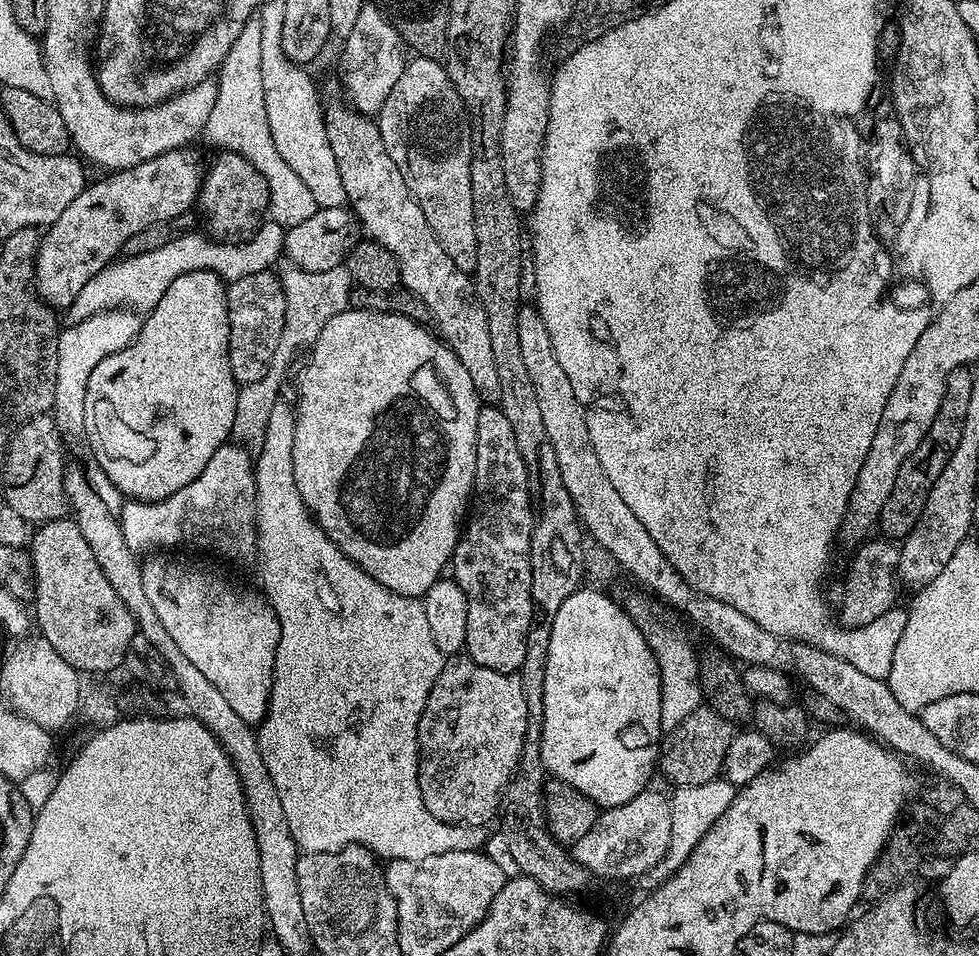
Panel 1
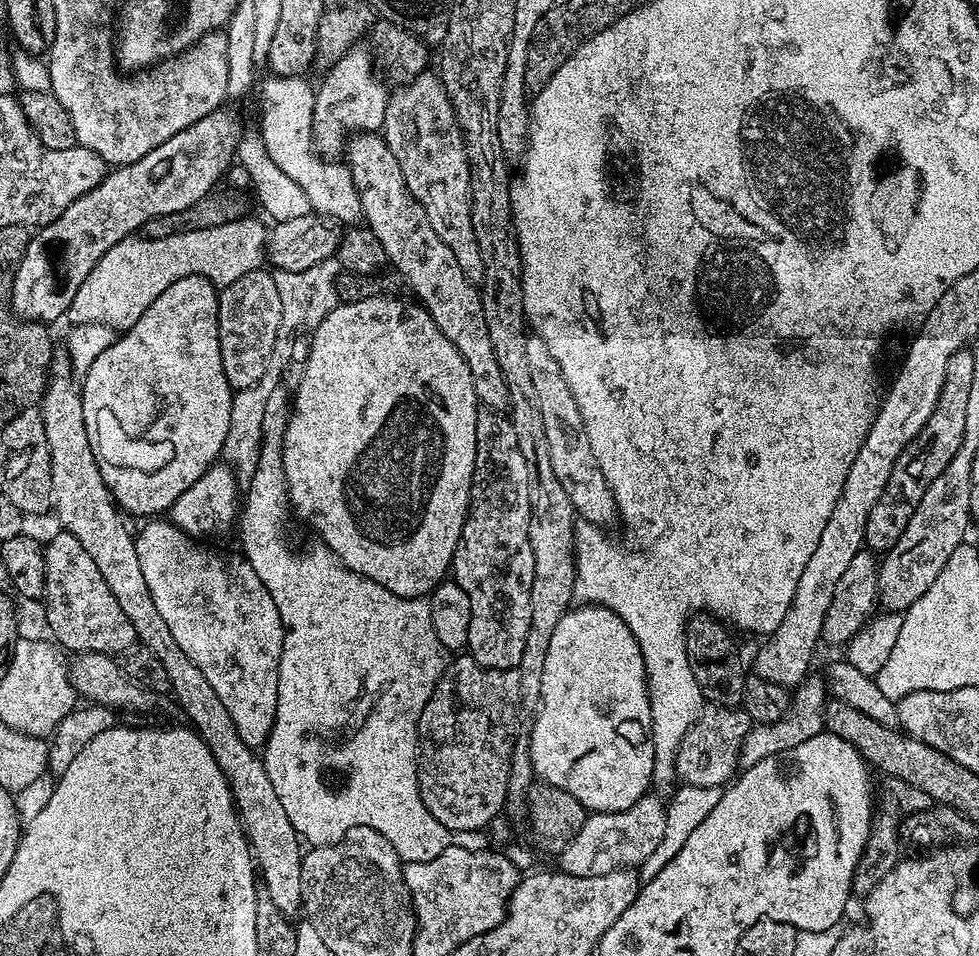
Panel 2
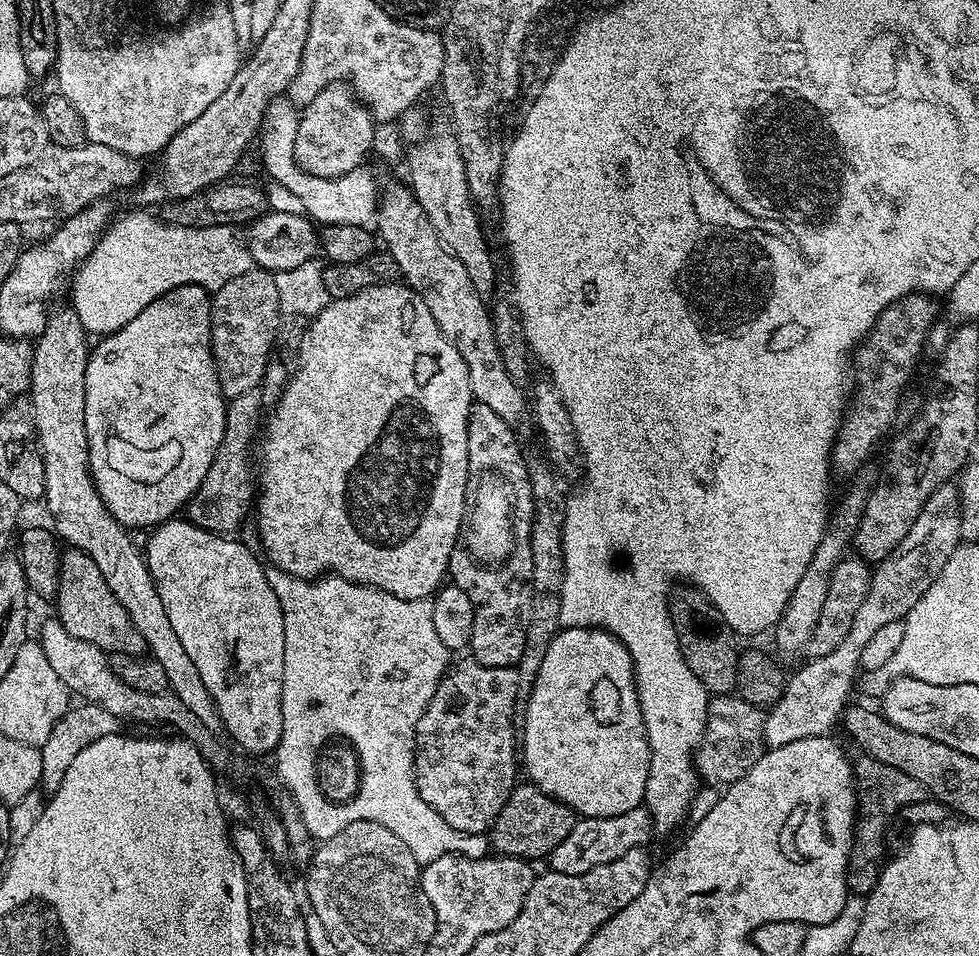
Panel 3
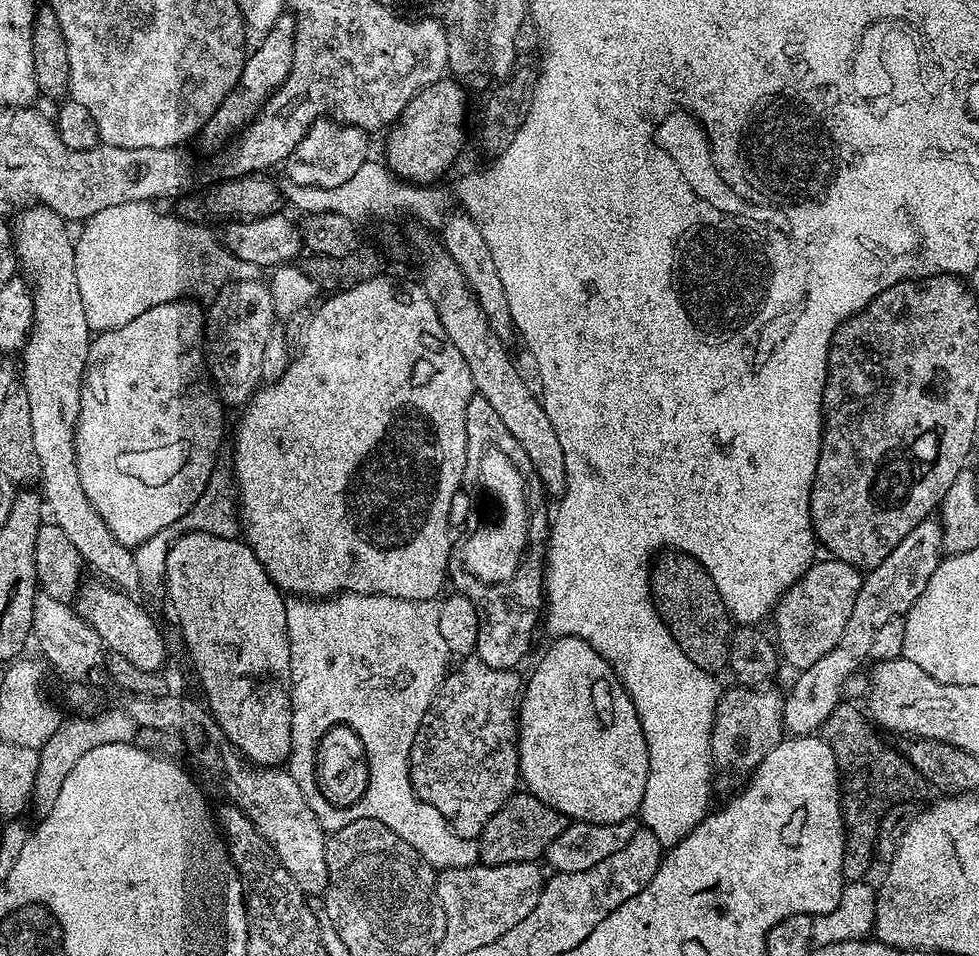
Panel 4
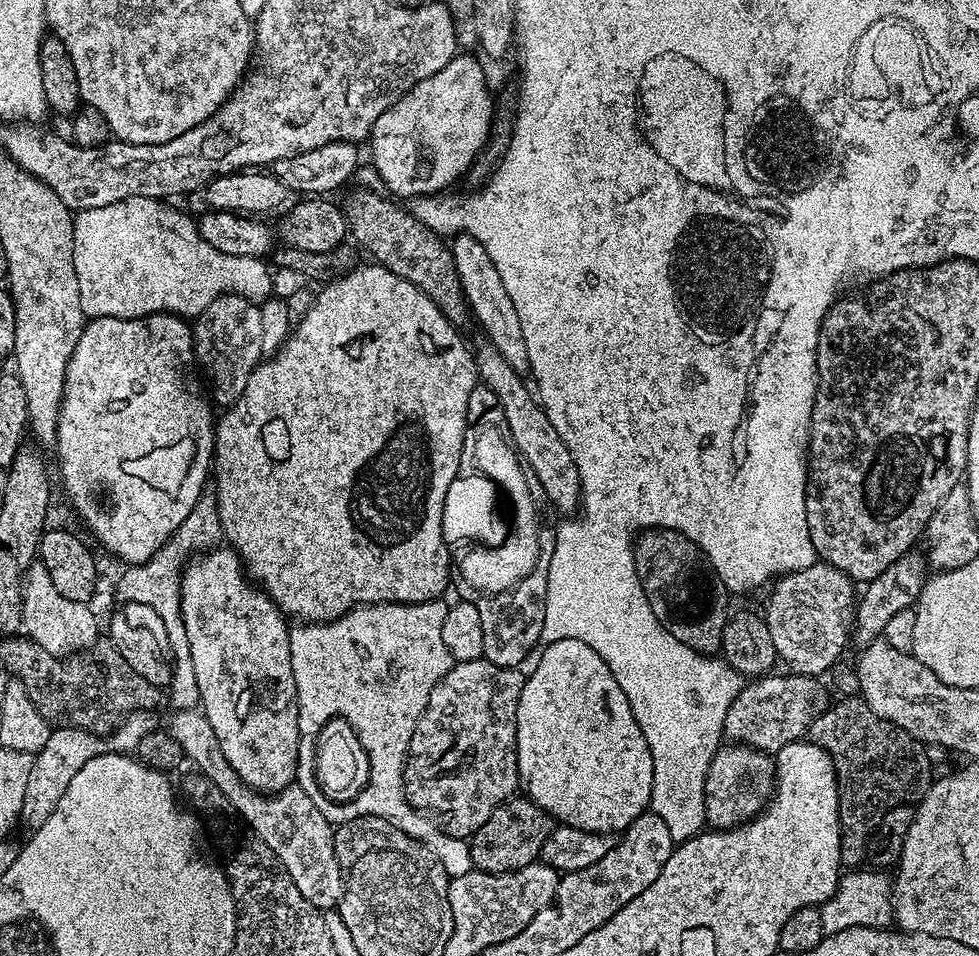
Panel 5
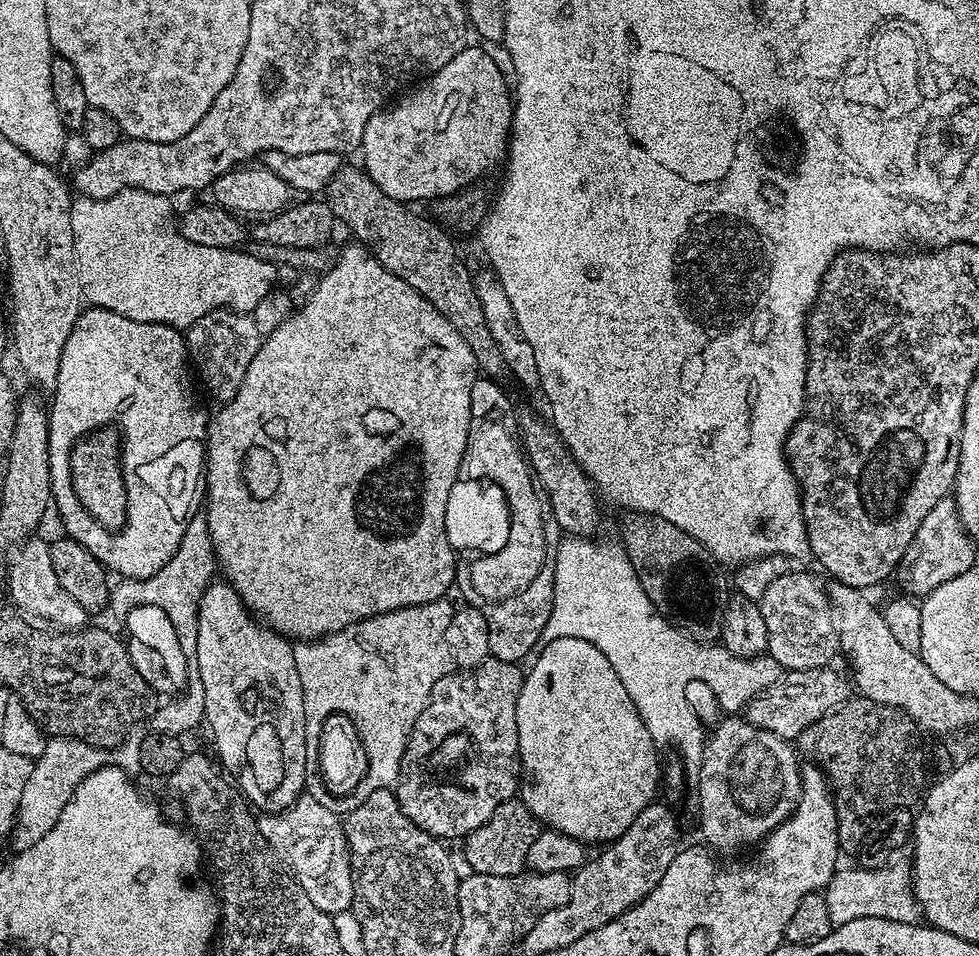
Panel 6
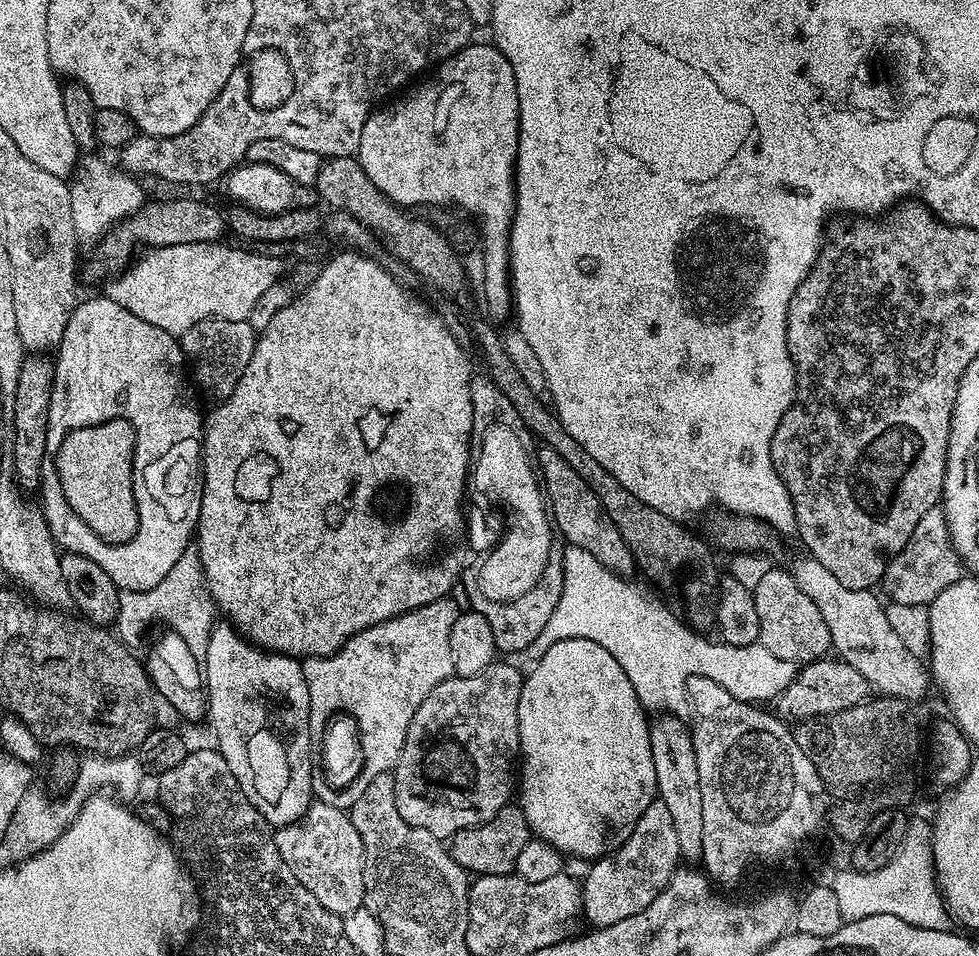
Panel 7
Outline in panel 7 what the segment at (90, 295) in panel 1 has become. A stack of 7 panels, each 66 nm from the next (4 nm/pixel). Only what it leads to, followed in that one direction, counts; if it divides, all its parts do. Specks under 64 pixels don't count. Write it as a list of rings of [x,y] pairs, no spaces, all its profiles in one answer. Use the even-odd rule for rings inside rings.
[[[100,160],[90,161],[88,168],[84,165],[84,162],[77,163],[74,169],[74,179],[68,184],[68,193],[70,194],[70,218],[74,218],[74,230],[76,231],[77,237],[79,237],[81,241],[99,241],[100,237],[103,236],[114,223],[112,208],[128,208],[124,210],[135,210],[144,207],[146,197],[144,197],[144,188],[139,182],[141,183],[135,175],[129,174],[123,170],[111,172]],[[224,243],[175,244],[145,251],[144,257],[141,255],[133,259],[123,272],[107,281],[109,284],[106,295],[120,306],[126,306],[130,314],[138,314],[142,322],[150,322],[150,326],[158,326],[158,330],[166,330],[177,338],[186,330],[190,330],[190,326],[194,326],[199,320],[247,320],[254,310],[254,302],[258,302],[265,290],[270,290],[270,286],[281,280],[281,257],[267,256],[264,253],[267,251],[264,250],[247,252],[244,249],[247,247],[231,248]]]

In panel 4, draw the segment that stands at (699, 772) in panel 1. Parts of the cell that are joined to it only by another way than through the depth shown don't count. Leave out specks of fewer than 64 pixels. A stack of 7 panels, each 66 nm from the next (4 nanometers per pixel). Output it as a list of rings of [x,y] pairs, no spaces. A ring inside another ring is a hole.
[[[732,686],[728,693],[725,691],[719,697],[712,723],[713,765],[744,773],[755,770],[762,758],[785,739],[784,699],[772,686]]]

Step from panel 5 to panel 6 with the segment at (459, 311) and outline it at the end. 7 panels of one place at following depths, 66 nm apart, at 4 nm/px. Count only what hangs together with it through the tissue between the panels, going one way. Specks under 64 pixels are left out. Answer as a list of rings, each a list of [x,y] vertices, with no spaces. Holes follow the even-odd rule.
[[[341,166],[327,186],[326,203],[331,206],[337,221],[343,227],[345,224],[356,235],[353,237],[371,252],[375,260],[382,262],[382,266],[386,266],[390,274],[398,274],[402,282],[414,286],[414,290],[418,290],[418,294],[425,296],[444,315],[446,322],[450,322],[450,326],[454,326],[454,330],[462,334],[466,346],[470,346],[470,351],[474,354],[477,369],[487,379],[500,382],[503,381],[503,376],[509,375],[506,358],[502,358],[502,350],[498,350],[494,338],[490,335],[490,326],[486,326],[486,314],[482,314],[482,306],[474,290],[473,273],[471,271],[468,273],[468,268],[464,265],[459,250],[452,245],[453,237],[441,225],[427,215],[416,217],[408,209],[411,207],[405,201],[390,198],[390,194],[383,192],[360,166],[356,168]]]

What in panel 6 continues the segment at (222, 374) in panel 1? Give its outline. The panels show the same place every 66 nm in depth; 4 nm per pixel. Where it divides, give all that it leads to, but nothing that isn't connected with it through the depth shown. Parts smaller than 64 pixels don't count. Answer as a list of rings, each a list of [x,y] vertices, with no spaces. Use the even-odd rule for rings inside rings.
[[[85,307],[81,311],[74,330],[70,330],[70,338],[66,338],[66,346],[62,346],[62,362],[58,362],[58,378],[56,379],[56,387],[51,393],[51,396],[53,395],[52,400],[50,399],[50,427],[52,433],[50,434],[48,461],[50,462],[50,490],[52,491],[54,512],[60,515],[60,520],[64,523],[65,530],[68,531],[65,532],[67,539],[86,546],[86,550],[90,550],[90,554],[94,554],[94,558],[98,558],[98,562],[102,562],[109,573],[116,575],[117,572],[117,577],[130,580],[145,580],[154,574],[158,574],[158,570],[162,570],[162,566],[166,566],[166,562],[170,562],[174,550],[178,550],[182,534],[186,534],[186,526],[190,526],[192,519],[201,511],[202,477],[206,472],[206,441],[208,439],[210,416],[209,413],[206,414],[200,409],[200,404],[196,401],[195,394],[192,393],[192,384],[188,381],[188,372],[190,376],[188,345],[185,333],[181,329],[171,328],[165,324],[134,322],[134,318],[122,318],[122,314],[114,314],[114,310],[106,310],[105,308]],[[105,426],[115,426],[122,437],[120,469],[126,482],[126,522],[122,530],[103,528],[88,513],[86,506],[82,506],[82,502],[78,502],[78,494],[74,494],[74,482],[70,470],[72,447],[76,445],[76,441],[87,436],[88,433]]]

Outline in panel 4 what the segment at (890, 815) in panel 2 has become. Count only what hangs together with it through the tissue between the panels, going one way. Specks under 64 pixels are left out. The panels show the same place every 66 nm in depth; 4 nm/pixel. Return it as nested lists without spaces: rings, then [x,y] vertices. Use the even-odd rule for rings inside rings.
[[[842,702],[819,730],[830,750],[834,750],[834,758],[840,768],[840,809],[844,815],[842,874],[848,882],[864,880],[871,870],[878,826],[884,815],[894,806],[919,801],[919,796],[930,788],[928,781],[909,762],[903,751],[895,752],[876,737],[877,729],[873,721],[861,712],[854,705]]]

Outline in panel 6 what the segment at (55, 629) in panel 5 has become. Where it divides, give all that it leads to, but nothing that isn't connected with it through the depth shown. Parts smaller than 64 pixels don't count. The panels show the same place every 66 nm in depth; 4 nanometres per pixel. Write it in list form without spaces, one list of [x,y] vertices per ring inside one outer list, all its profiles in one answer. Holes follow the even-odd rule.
[[[25,539],[13,549],[9,557],[6,575],[10,594],[17,605],[14,606],[25,617],[43,622],[56,630],[79,630],[85,627],[89,623],[90,613],[82,606],[78,606],[78,602],[74,602],[74,598],[66,594],[66,590],[62,590],[62,582],[58,582],[58,574],[54,574],[54,566],[50,562],[49,541],[36,539]]]

